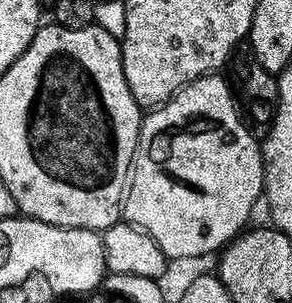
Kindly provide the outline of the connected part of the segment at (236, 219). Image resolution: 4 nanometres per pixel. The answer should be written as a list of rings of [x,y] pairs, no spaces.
[[[218,73],[203,75],[201,79],[192,81],[188,86],[177,91],[167,103],[147,110],[142,116],[142,128],[134,154],[132,174],[128,180],[128,190],[124,196],[122,215],[125,222],[138,227],[144,233],[148,233],[148,237],[152,237],[152,241],[156,241],[156,245],[160,245],[160,249],[164,249],[167,260],[170,261],[174,261],[174,259],[198,259],[201,255],[212,254],[211,256],[213,256],[215,253],[221,252],[222,248],[249,224],[246,222],[249,221],[254,206],[260,203],[264,195],[263,148],[260,146],[259,140],[254,139],[252,133],[248,133],[248,129],[242,124],[242,119],[238,115],[238,106],[234,104],[233,90],[229,82],[223,76],[221,79],[220,76],[221,74]]]

